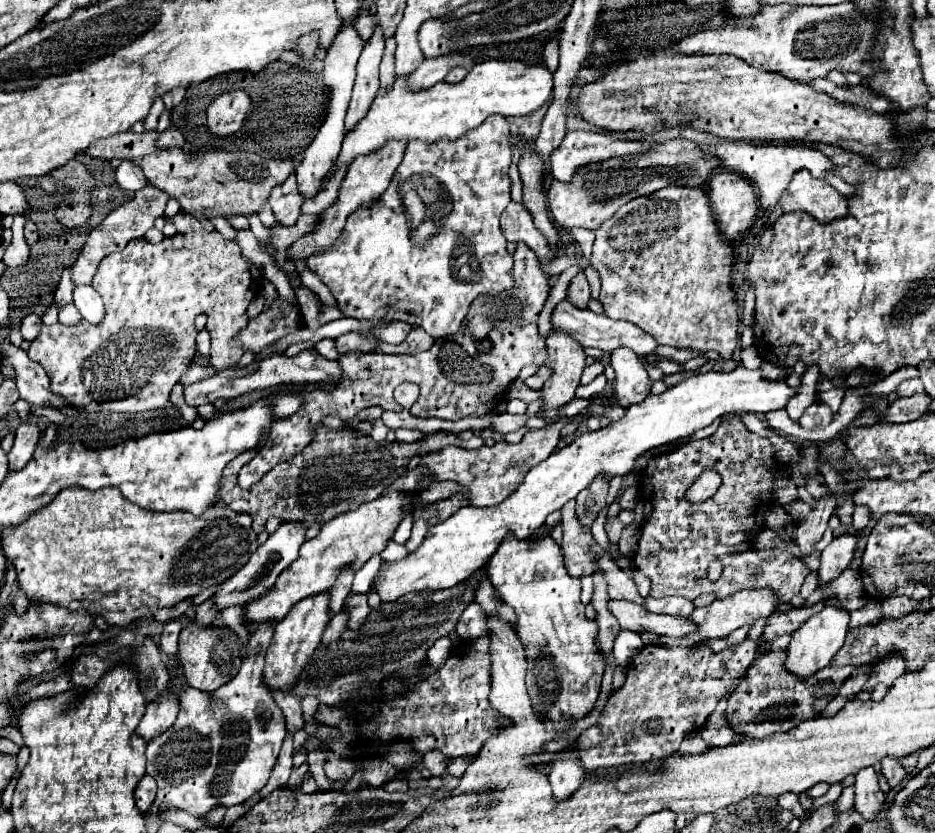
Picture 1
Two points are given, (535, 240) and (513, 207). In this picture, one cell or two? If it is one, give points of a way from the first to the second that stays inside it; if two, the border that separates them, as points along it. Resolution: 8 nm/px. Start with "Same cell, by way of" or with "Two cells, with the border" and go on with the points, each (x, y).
Same cell, by way of (516, 235)

